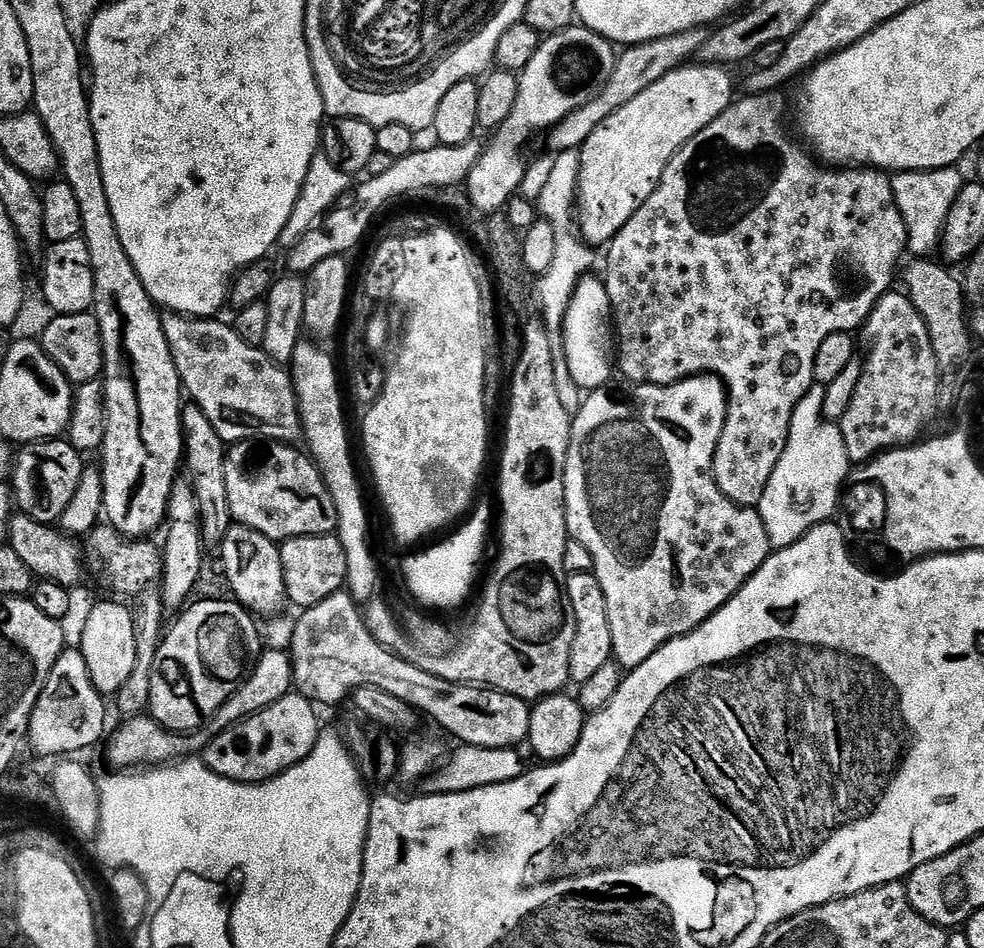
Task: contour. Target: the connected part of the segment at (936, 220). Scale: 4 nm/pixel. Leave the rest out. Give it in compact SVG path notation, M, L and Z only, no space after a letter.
M953 166L936 168L932 172L898 172L891 177L896 205L908 231L907 251L913 252L913 257L924 258L932 254L932 251L937 251L948 211L952 209L952 203L956 201L966 183L966 177L959 172L960 170L959 167Z

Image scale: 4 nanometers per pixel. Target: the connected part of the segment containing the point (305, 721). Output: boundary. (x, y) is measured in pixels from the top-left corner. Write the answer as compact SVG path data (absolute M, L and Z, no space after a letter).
M289 694L264 708L243 723L235 725L216 736L202 753L206 767L214 774L240 784L262 784L280 773L293 768L304 759L305 749L300 749L300 732L317 731L316 712L311 700L299 694Z

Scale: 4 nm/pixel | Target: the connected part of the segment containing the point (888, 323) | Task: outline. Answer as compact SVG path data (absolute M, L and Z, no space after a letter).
M889 290L886 295L874 306L874 310L868 315L868 321L862 325L862 332L866 335L872 336L872 345L868 348L868 360L863 361L864 373L858 382L858 390L854 390L854 398L848 400L848 409L846 414L838 422L838 427L844 436L844 445L848 451L849 461L867 462L880 455L881 452L890 452L894 448L907 448L919 441L925 435L924 431L928 428L928 423L936 416L936 408L941 407L940 402L940 363L934 352L932 339L928 333L926 322L922 318L922 314L918 314L918 310L912 305L911 300L903 291L896 292L897 290Z

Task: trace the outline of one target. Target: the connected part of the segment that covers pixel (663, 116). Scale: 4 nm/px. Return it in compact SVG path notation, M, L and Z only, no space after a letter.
M695 63L693 66L676 68L666 78L654 82L638 98L634 98L618 109L606 122L602 122L584 141L579 149L581 172L578 193L578 223L584 240L592 246L607 245L620 232L621 224L630 222L630 218L654 194L660 184L666 166L677 152L688 144L714 118L733 107L732 76L727 67L718 64Z

